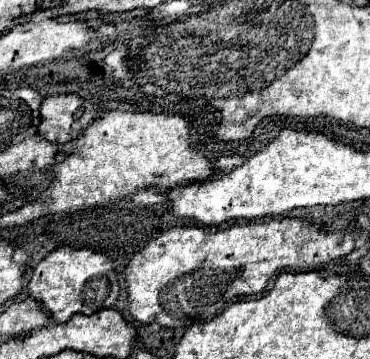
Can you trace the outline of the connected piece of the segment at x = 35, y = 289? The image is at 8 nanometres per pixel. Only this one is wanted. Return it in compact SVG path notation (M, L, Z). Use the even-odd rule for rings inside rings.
M62 246L46 254L46 258L40 260L40 264L34 268L28 282L28 292L30 298L48 310L50 320L58 324L66 322L74 314L94 314L102 308L116 308L122 284L118 282L114 262L102 252Z

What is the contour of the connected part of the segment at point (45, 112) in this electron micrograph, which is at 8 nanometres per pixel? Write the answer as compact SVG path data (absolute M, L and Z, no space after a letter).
M68 94L46 98L40 104L40 124L36 136L58 146L74 140L98 114L98 106Z

